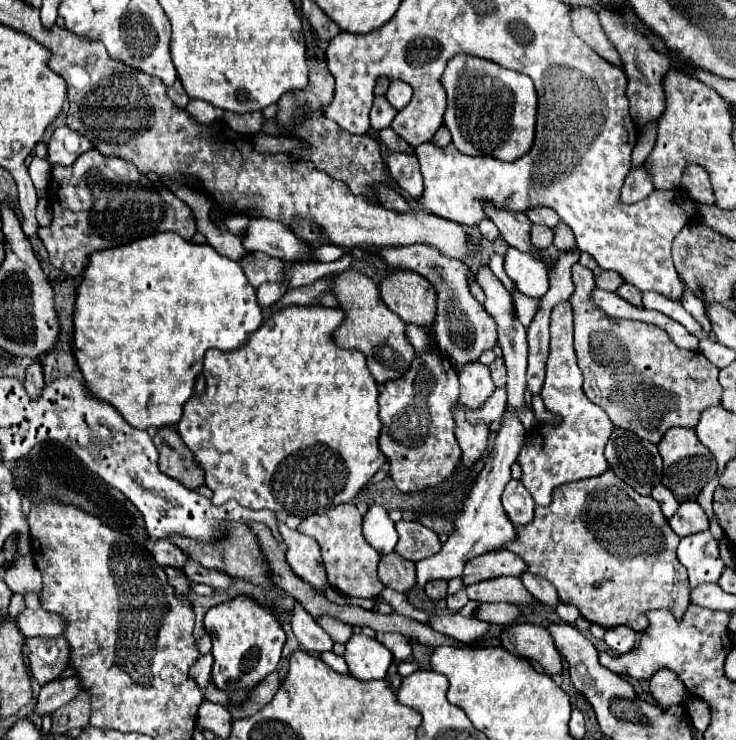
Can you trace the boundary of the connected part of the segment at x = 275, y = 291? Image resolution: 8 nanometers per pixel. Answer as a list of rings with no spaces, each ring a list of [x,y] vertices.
[[[263,283],[257,289],[257,303],[261,307],[271,307],[283,297],[285,291],[287,291],[287,287],[283,283]]]

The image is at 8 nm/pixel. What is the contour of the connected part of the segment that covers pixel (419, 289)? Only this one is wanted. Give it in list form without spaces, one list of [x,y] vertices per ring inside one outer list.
[[[393,271],[381,281],[379,291],[385,305],[405,323],[427,329],[433,327],[437,313],[437,293],[425,277],[419,277],[419,273]]]

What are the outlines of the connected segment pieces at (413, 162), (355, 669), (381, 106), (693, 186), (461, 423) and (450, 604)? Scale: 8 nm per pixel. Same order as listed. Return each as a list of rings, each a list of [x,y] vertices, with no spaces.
[[[389,151],[385,157],[385,165],[399,185],[399,189],[407,191],[411,197],[421,195],[421,171],[419,171],[419,161],[413,153],[393,153]]]
[[[355,633],[347,641],[347,651],[343,657],[349,665],[349,673],[361,681],[383,679],[393,663],[393,653],[377,639],[363,633]]]
[[[375,97],[373,107],[371,107],[371,129],[373,131],[383,131],[391,125],[393,117],[395,117],[395,109],[387,103],[385,97]]]
[[[687,165],[685,167],[683,179],[681,179],[681,187],[697,203],[703,203],[703,205],[713,205],[715,203],[709,177],[707,177],[705,169],[699,167],[699,165]]]
[[[455,415],[455,421],[457,421],[455,437],[457,437],[459,447],[463,451],[463,459],[461,461],[465,465],[471,465],[471,463],[475,463],[481,457],[481,453],[487,447],[487,437],[489,437],[487,425],[485,423],[471,425],[465,419],[465,415]]]
[[[459,591],[459,593],[447,597],[447,609],[453,611],[453,613],[457,613],[467,601],[469,601],[469,599],[467,599],[467,593],[465,593],[465,591]]]

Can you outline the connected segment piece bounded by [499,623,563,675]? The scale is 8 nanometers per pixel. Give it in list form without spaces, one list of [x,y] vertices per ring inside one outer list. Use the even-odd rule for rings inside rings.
[[[517,623],[499,635],[501,645],[519,657],[531,657],[539,661],[547,675],[557,675],[563,671],[563,659],[551,633],[545,627],[531,623]]]

